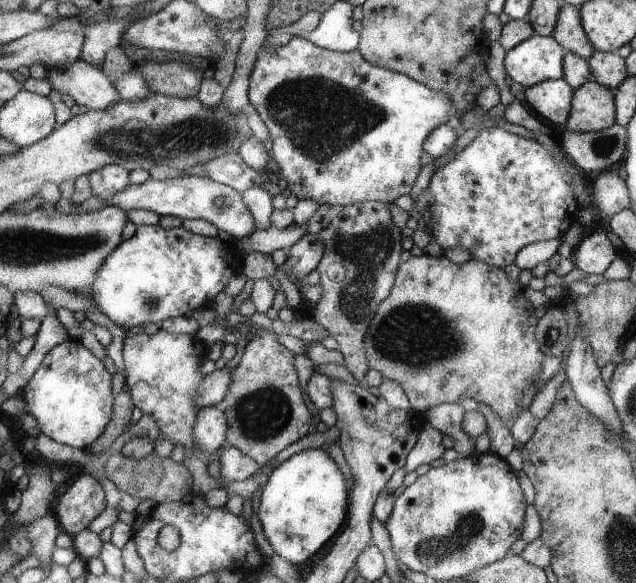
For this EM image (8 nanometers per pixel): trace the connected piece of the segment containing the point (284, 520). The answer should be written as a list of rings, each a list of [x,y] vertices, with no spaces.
[[[322,449],[293,454],[268,475],[258,508],[263,534],[271,545],[271,552],[298,566],[340,533],[348,506],[346,480],[336,462]]]

